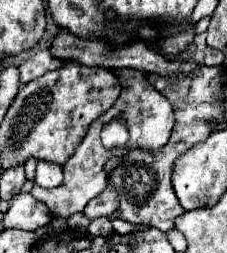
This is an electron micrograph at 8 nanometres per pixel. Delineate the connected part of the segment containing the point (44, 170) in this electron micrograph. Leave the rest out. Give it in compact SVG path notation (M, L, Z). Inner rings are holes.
M41 161L37 165L37 177L35 177L35 183L41 185L41 187L57 187L61 185L63 181L63 171L59 165L53 165L53 163L47 163L47 161Z

